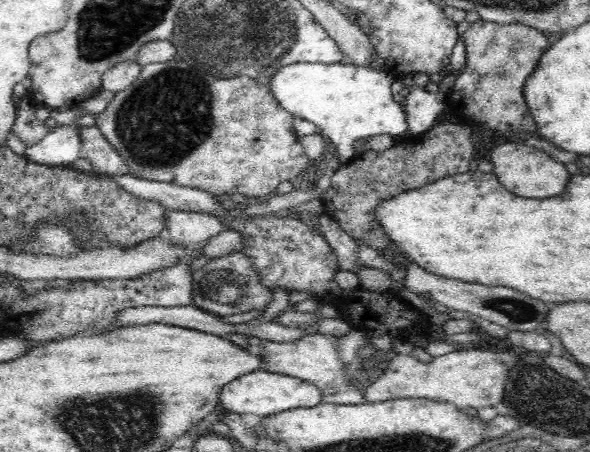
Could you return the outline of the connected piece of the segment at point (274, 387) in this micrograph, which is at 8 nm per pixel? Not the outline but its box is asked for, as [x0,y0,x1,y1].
[219,369,322,417]

